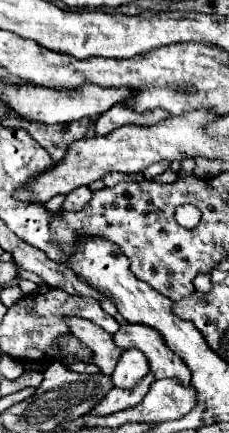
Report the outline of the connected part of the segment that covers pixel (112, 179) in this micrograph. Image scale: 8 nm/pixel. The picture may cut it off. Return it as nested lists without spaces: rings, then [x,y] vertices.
[[[146,169],[143,172],[140,172],[139,174],[123,174],[116,172],[105,176],[105,178],[103,178],[103,182],[105,182],[107,186],[115,186],[115,184],[129,181],[140,182],[146,180],[145,179],[146,175],[147,175]]]

